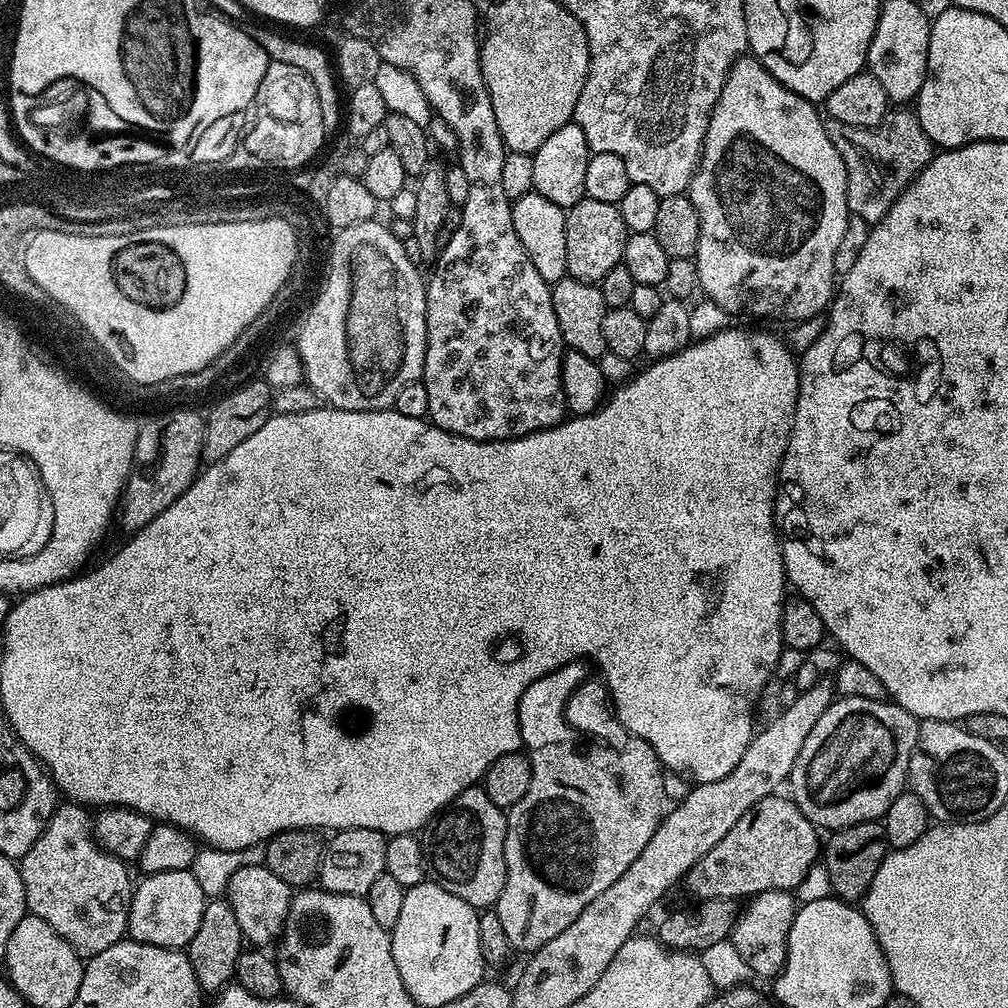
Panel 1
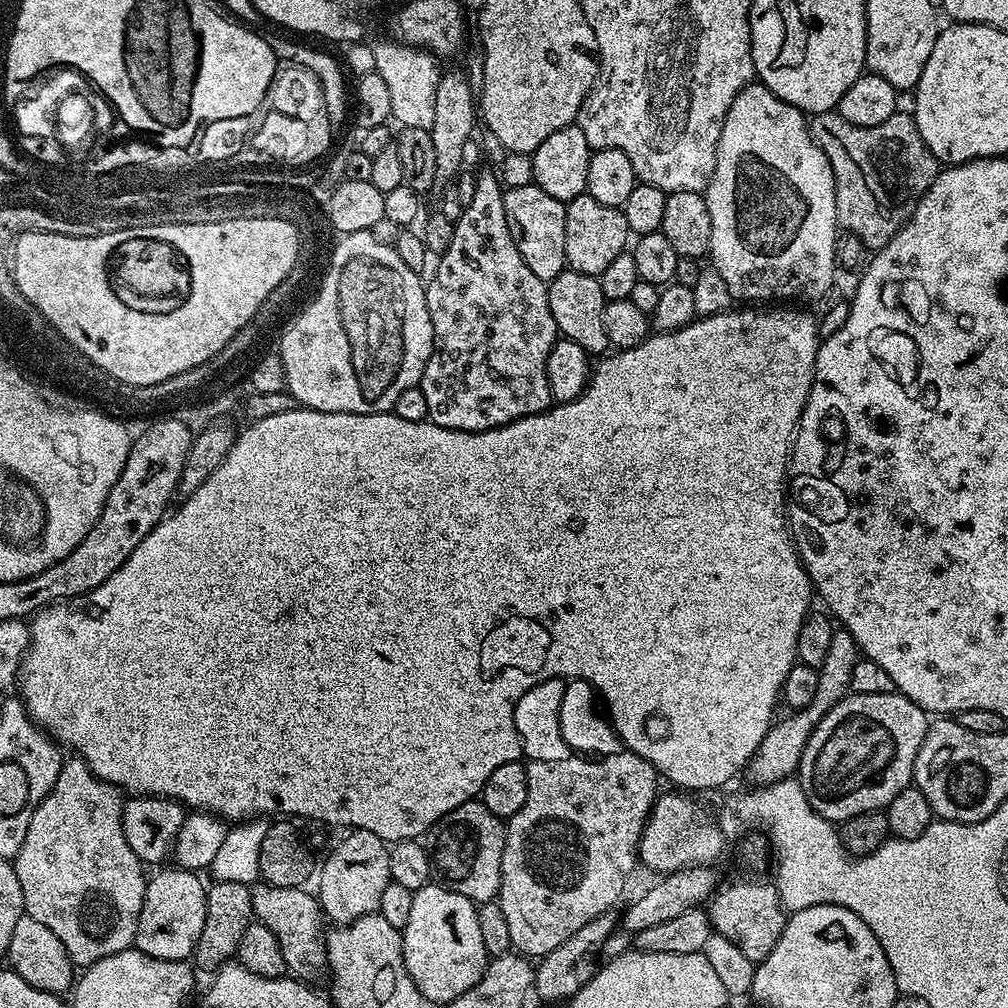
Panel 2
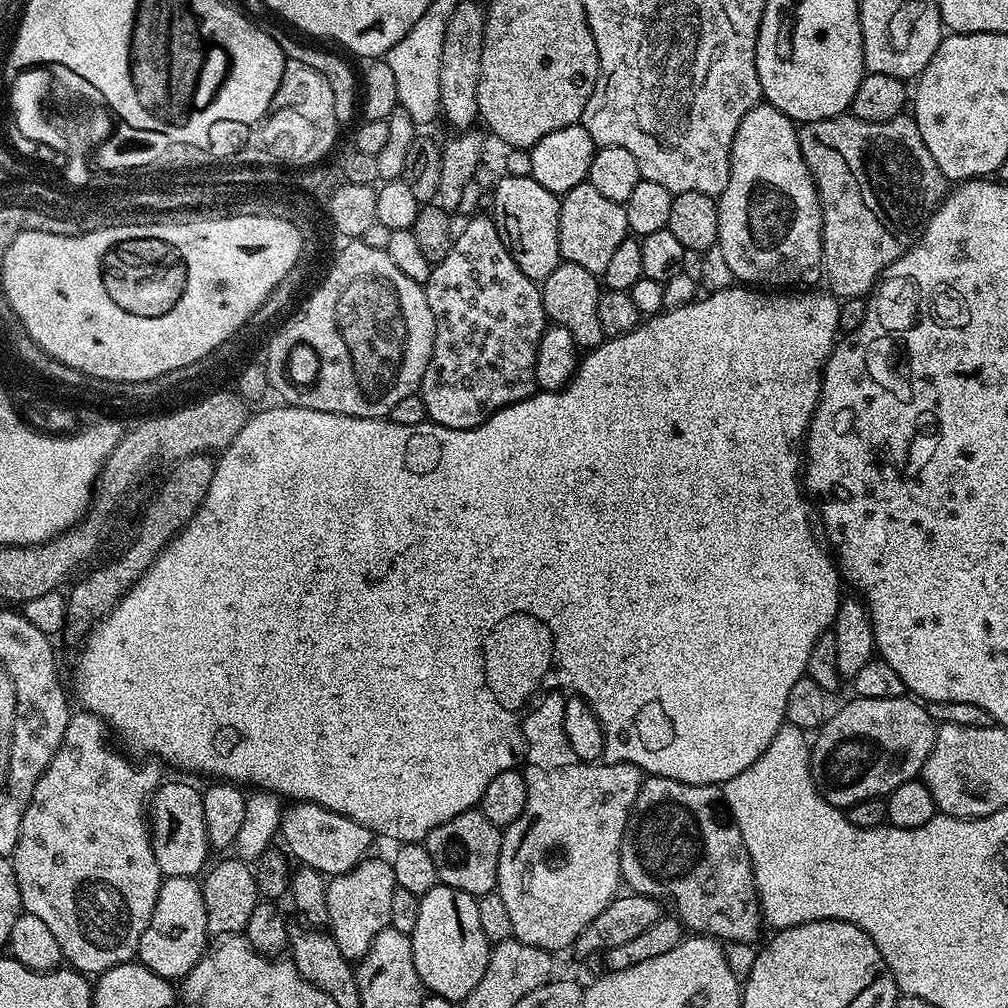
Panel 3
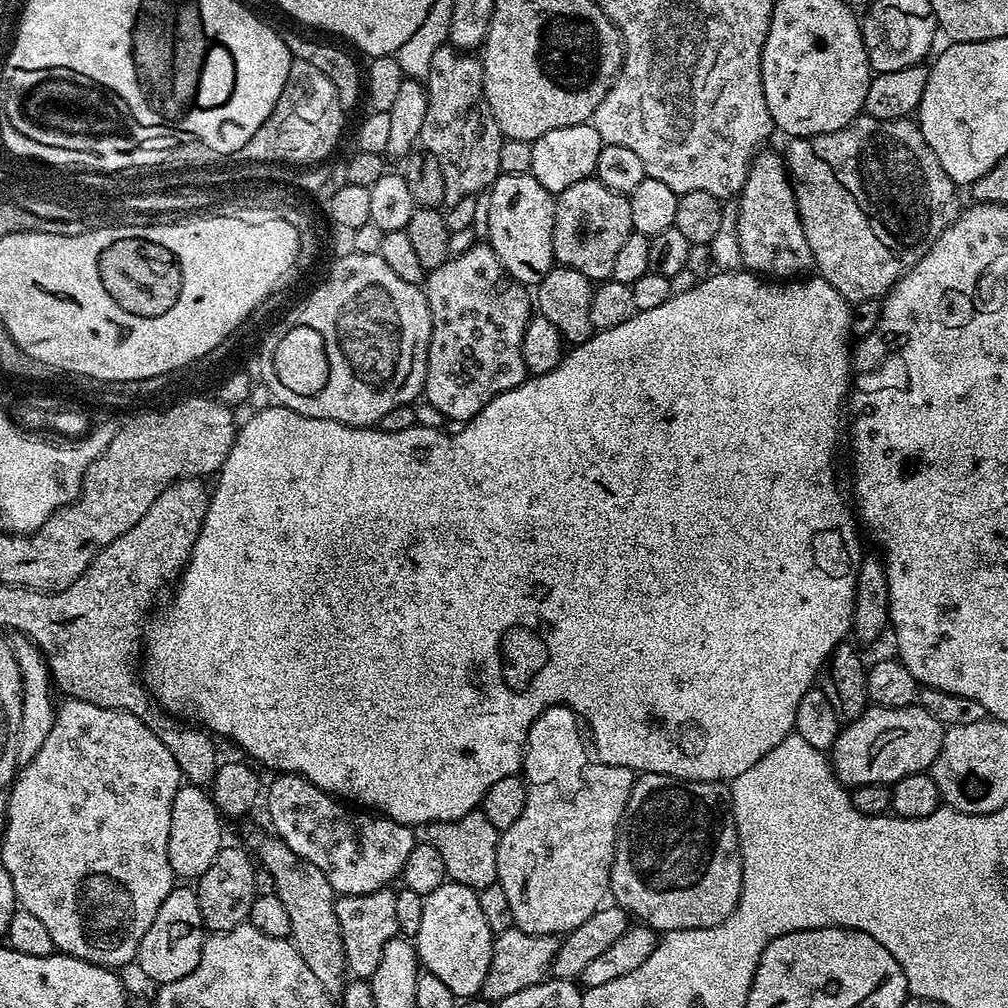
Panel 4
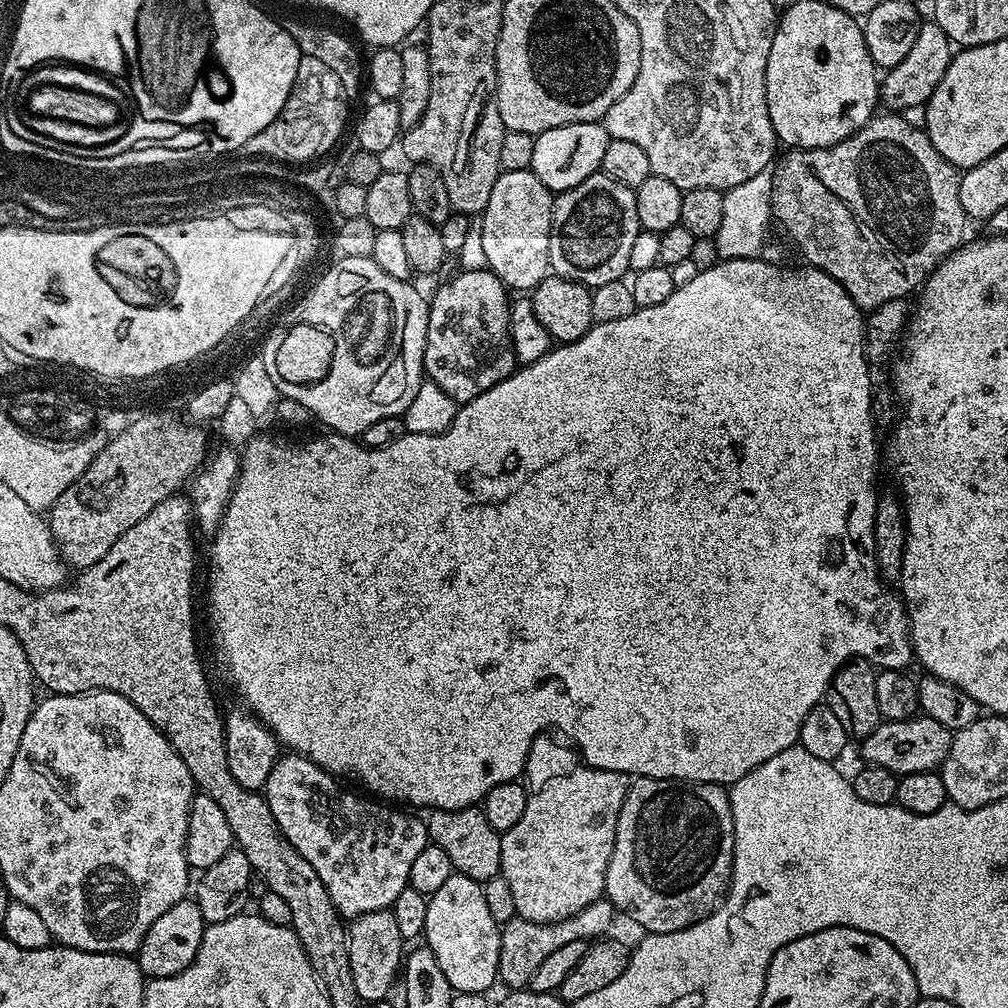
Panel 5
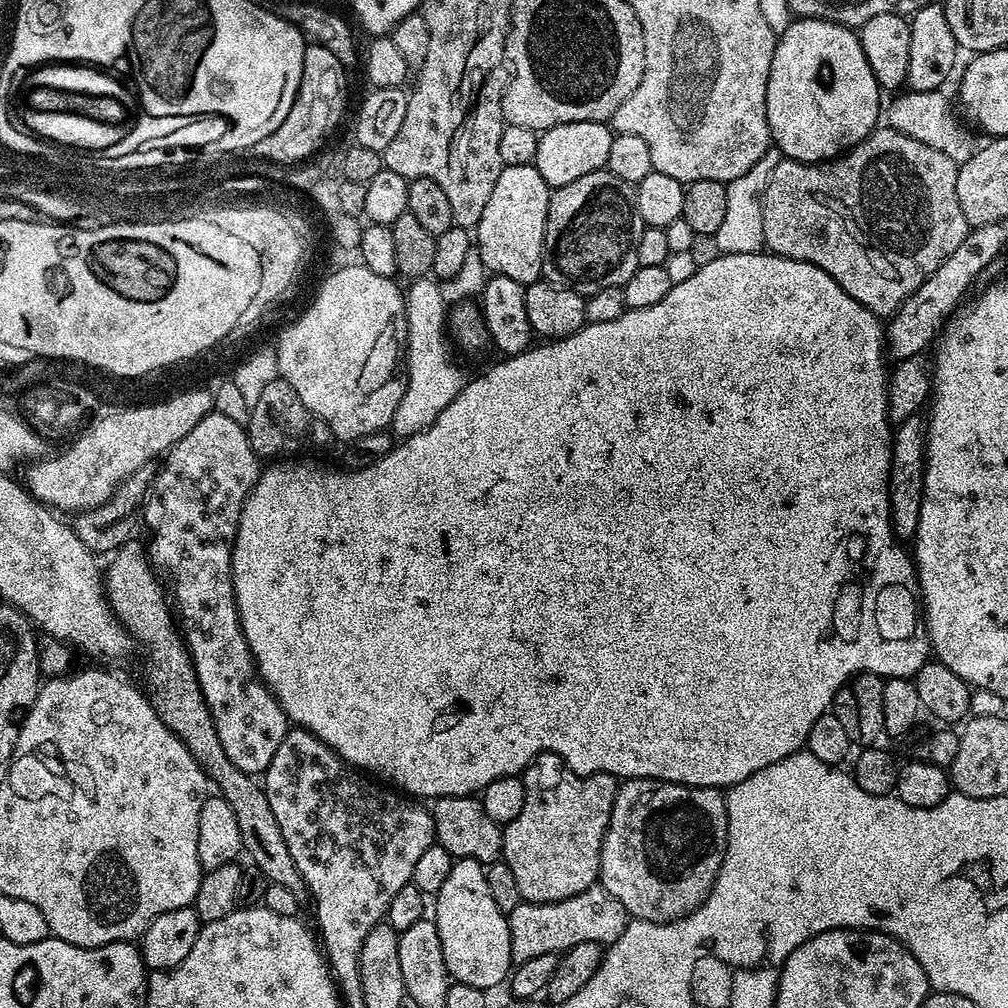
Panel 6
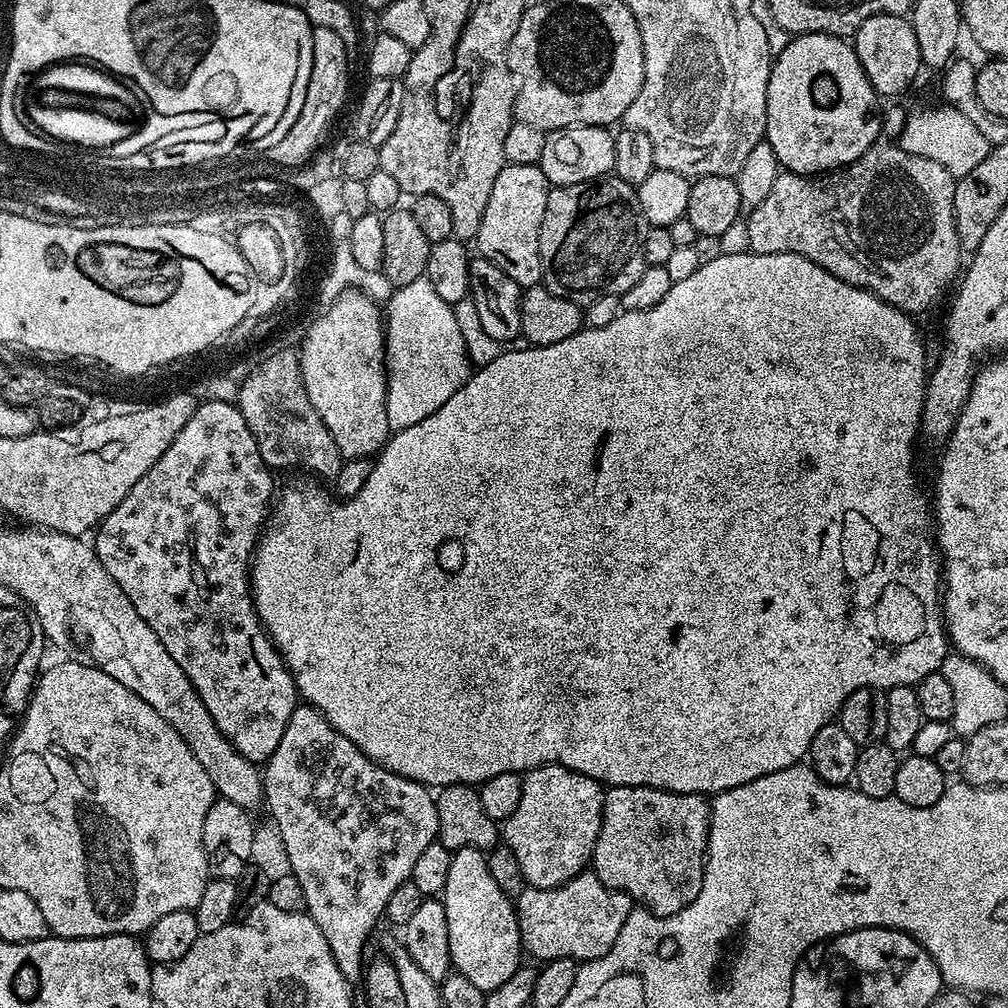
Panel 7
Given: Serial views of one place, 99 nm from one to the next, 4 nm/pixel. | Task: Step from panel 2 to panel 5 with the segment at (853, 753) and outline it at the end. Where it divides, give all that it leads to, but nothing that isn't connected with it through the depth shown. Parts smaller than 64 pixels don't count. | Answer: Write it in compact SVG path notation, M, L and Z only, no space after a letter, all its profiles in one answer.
M917 714L908 720L884 720L862 741L862 748L868 764L905 776L939 769L950 750L953 735L953 729L942 726L942 722Z

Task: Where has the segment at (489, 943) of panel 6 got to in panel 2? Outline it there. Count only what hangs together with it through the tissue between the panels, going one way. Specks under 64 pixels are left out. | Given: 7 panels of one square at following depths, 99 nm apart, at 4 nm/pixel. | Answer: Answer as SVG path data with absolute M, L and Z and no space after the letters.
M429 882L425 888L414 892L412 897L414 903L410 909L410 919L402 930L406 970L425 1001L433 1000L440 1006L447 1006L454 998L466 994L466 990L478 983L484 971L488 969L490 957L486 946L482 946L482 930L478 930L477 905L439 882Z

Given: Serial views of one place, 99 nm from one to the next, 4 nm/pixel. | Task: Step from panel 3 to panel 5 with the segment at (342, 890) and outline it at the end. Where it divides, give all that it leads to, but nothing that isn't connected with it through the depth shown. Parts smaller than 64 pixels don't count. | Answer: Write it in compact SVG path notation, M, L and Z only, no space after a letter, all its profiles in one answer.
M386 908L374 910L370 914L355 917L347 929L350 974L361 1001L386 999L392 983L395 980L397 983L401 975L402 957L406 952L406 942L402 934L398 934L398 922L394 922L394 914Z

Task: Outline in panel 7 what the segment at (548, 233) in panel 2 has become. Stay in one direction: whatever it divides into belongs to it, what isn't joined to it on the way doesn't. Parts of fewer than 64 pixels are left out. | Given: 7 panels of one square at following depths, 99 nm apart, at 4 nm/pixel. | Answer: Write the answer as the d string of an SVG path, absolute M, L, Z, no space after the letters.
M508 164L498 178L494 178L494 190L490 190L490 202L486 202L486 214L482 214L482 226L474 241L475 247L480 247L479 255L494 262L502 274L510 274L521 289L539 285L544 274L538 238L542 230L542 214L546 214L549 187L539 166Z

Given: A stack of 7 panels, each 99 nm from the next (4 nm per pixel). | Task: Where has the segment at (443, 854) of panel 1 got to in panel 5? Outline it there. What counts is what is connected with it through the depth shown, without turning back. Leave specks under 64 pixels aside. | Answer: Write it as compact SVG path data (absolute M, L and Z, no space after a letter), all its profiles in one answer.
M479 807L459 808L458 810L437 808L427 813L426 823L429 841L442 846L442 850L446 850L453 869L459 875L481 882L500 875L501 833L496 832L494 826L490 826L486 814Z

